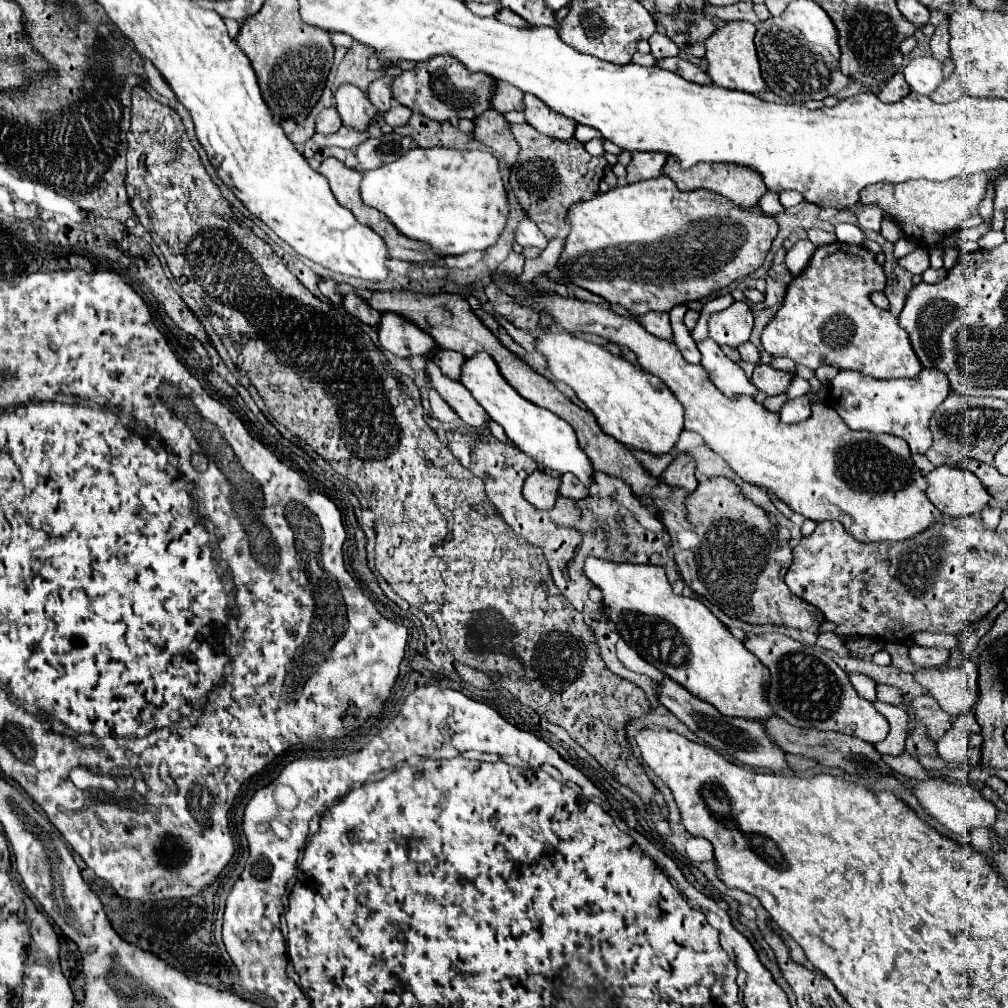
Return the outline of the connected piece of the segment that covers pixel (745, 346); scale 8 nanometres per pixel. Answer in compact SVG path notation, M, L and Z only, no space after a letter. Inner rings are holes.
M750 341L741 344L741 346L739 346L739 352L741 352L741 358L743 358L745 362L759 364L759 360L761 360L761 354L759 354L759 350L757 350L757 348L755 348Z

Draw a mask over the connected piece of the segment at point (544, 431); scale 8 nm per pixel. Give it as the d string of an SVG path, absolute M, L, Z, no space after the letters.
M481 352L479 356L467 358L463 364L463 374L461 374L461 384L473 394L473 398L481 404L481 408L499 424L503 426L507 438L529 458L535 462L541 462L545 472L551 474L567 474L571 472L575 478L581 480L587 488L591 486L593 480L593 466L591 460L587 460L587 454L579 448L577 436L573 428L555 416L553 412L535 406L533 402L525 400L519 392L515 392L507 380L501 376L495 360Z

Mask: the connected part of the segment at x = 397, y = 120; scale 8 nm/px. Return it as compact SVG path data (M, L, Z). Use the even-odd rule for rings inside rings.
M393 104L393 108L391 108L383 118L385 118L385 122L387 122L389 126L399 128L399 126L405 126L405 124L409 122L411 110L405 108L405 106L401 106L401 104Z

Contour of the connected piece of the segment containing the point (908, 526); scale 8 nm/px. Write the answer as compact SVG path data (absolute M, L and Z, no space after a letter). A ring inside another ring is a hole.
M505 276L497 278L497 286L509 294L517 294L517 292L539 294L547 304L551 302L551 314L553 314L555 322L565 330L571 330L571 332L583 330L589 334L597 334L597 336L611 340L613 344L623 344L629 350L633 350L637 354L637 360L643 366L643 370L661 378L663 384L683 404L685 428L701 434L705 444L713 452L717 452L743 480L771 490L793 512L799 512L805 518L815 520L815 522L839 520L847 528L847 532L863 544L911 540L911 536L917 536L919 532L925 532L927 528L931 528L931 524L941 522L941 518L939 518L941 514L935 510L935 506L929 502L929 498L925 494L927 480L921 474L921 470L915 466L905 440L891 436L891 434L849 430L843 424L843 420L837 416L837 412L831 406L827 406L825 402L813 404L813 416L807 422L791 424L791 426L781 424L779 414L765 410L753 398L729 400L725 394L721 394L713 386L713 382L709 380L709 372L705 368L683 360L683 356L675 348L675 344L651 336L637 320L621 318L615 312L611 312L609 308L591 304L591 302L581 302L577 298L563 298L555 292L539 292L533 284L529 284L525 290L521 290L519 286L515 286L513 280L509 280Z

